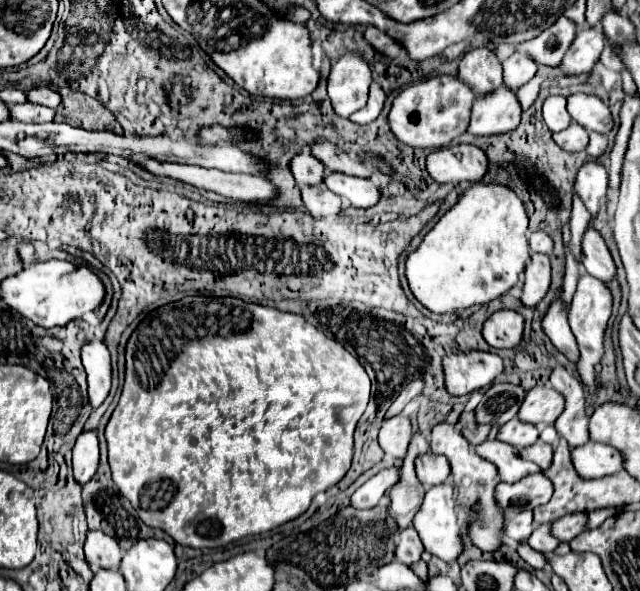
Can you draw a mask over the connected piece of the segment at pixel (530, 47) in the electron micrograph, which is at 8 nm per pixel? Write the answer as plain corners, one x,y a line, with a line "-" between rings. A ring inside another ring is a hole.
558,17
558,21
552,27
542,31
542,35
516,45
516,49
526,51
536,63
558,65
562,61
564,51
574,41
574,35
576,25
566,17

